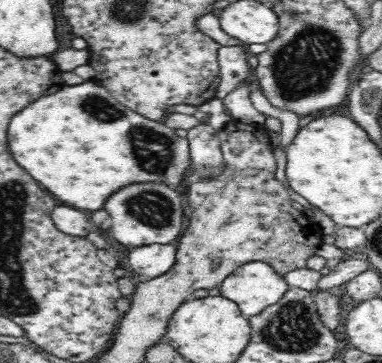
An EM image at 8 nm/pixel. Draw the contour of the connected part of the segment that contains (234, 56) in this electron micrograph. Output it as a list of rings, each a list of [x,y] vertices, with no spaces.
[[[223,46],[218,51],[220,84],[215,96],[225,98],[240,83],[252,79],[253,70],[247,62],[243,46]]]

